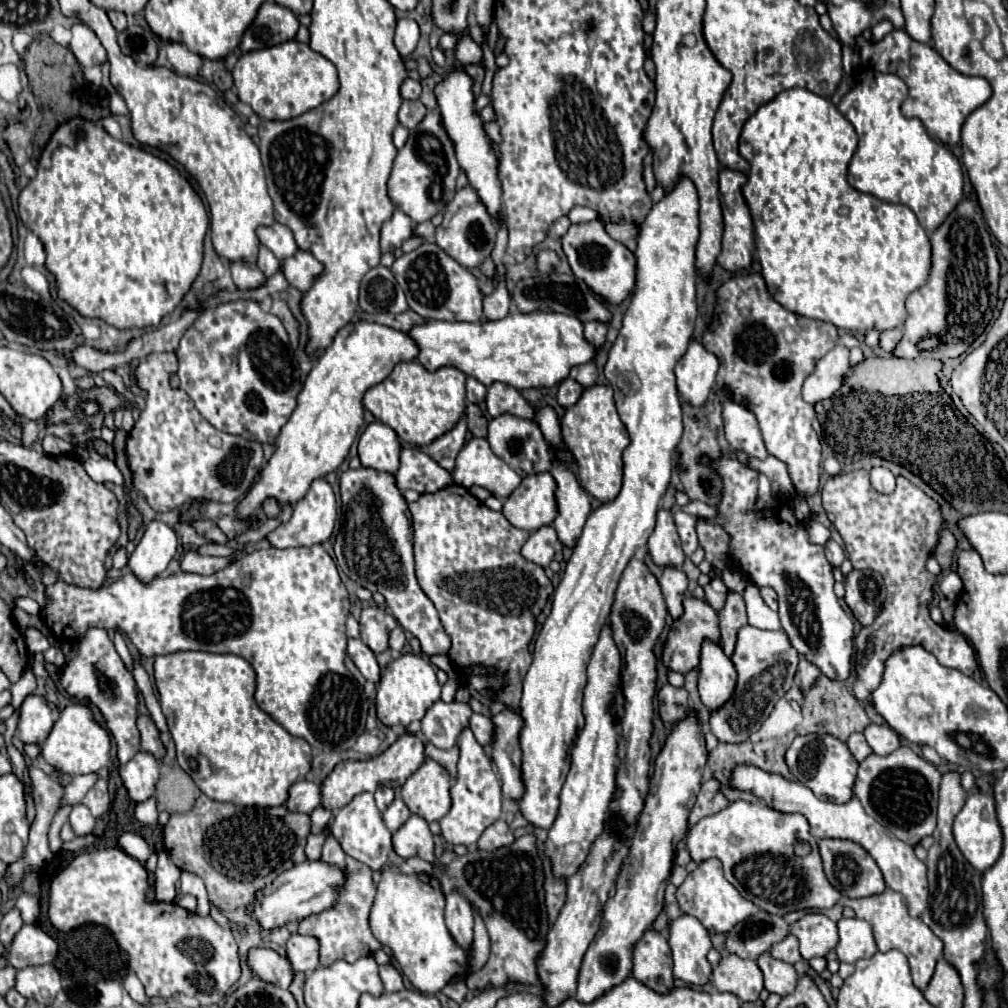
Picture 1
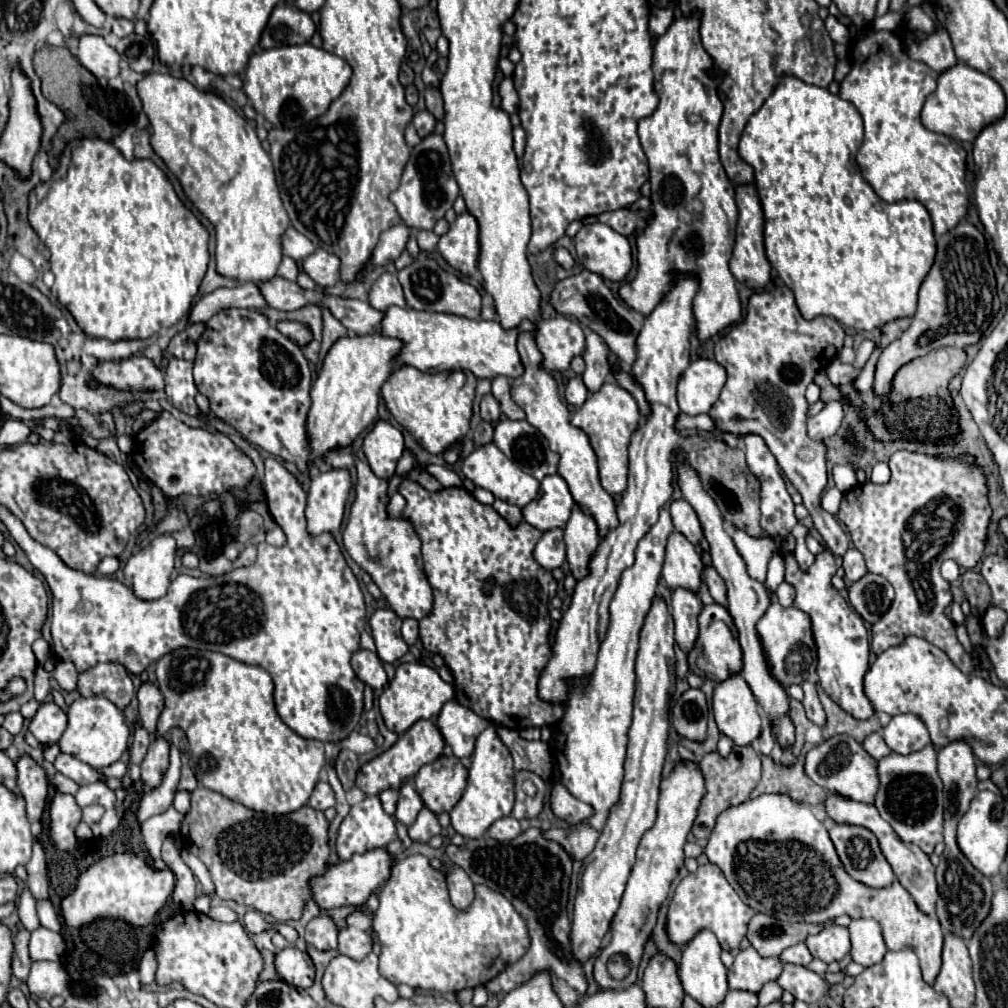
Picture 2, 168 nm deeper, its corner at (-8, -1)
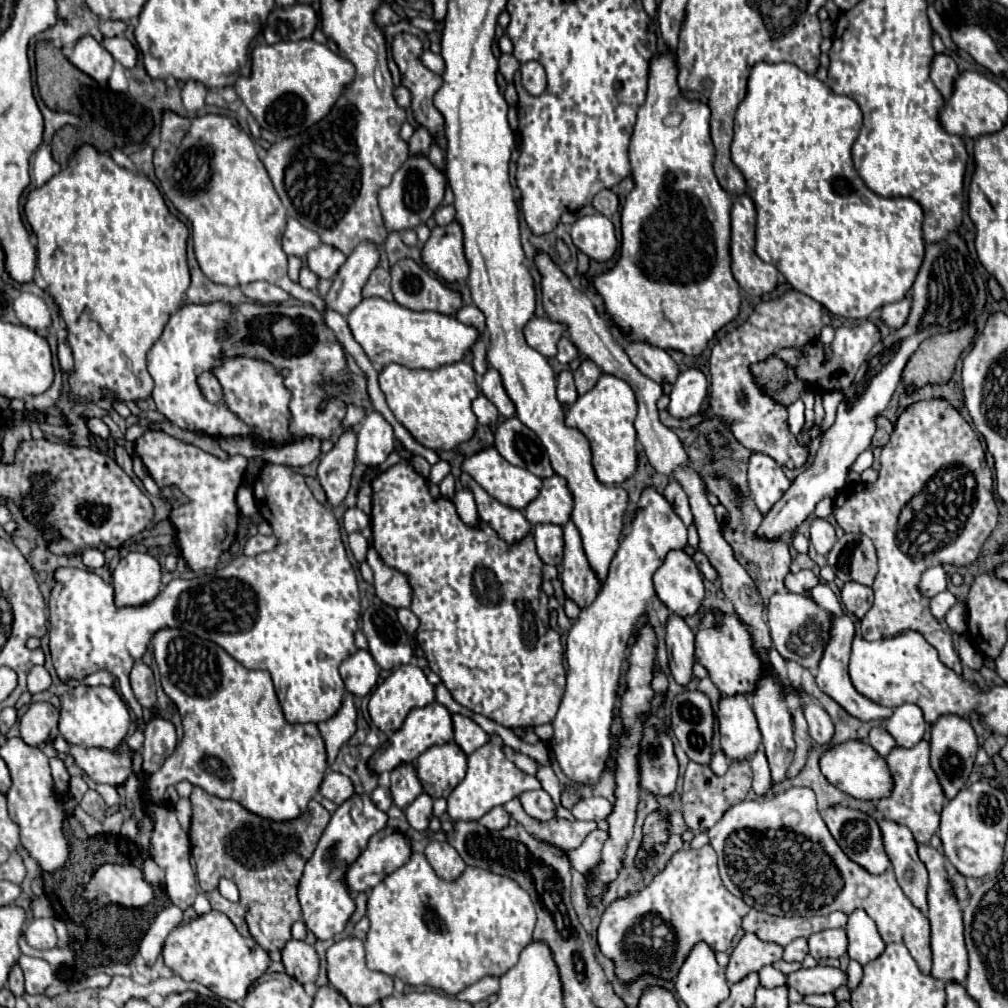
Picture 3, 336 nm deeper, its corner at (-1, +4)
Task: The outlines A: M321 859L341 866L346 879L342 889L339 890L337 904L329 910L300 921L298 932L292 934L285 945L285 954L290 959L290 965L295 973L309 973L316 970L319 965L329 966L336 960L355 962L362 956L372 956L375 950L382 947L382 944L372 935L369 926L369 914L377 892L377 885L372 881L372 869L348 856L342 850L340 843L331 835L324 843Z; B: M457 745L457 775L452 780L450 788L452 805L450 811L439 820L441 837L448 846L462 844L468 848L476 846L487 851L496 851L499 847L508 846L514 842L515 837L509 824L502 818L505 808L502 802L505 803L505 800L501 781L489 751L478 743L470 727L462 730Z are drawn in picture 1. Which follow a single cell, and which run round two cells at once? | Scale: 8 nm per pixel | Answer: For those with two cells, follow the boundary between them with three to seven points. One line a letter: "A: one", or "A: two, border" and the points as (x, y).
A: two, border (297, 933), (312, 935), (318, 941), (318, 960), (320, 964)
B: two, border (501, 818), (490, 823), (481, 832), (476, 845)

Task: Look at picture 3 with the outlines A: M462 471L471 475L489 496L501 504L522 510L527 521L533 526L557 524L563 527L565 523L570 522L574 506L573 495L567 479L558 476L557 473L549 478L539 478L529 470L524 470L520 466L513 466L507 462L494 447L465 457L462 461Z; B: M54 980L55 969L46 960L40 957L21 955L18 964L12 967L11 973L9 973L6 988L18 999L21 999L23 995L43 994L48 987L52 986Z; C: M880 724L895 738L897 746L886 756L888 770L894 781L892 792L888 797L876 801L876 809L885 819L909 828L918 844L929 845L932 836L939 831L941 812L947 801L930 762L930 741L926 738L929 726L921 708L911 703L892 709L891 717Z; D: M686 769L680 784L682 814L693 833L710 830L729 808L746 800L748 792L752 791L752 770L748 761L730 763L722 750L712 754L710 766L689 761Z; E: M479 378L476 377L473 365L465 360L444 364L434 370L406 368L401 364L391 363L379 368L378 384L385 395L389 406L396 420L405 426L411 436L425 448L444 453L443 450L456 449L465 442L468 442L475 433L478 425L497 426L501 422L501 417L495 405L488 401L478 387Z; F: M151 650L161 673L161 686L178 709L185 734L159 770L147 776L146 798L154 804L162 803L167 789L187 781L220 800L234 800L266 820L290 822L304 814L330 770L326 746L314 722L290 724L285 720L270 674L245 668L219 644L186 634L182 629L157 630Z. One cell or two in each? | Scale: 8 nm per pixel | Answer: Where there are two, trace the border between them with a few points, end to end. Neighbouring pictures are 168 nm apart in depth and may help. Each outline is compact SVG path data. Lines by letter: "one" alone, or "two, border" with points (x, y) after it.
A: two, border (542, 479), (538, 494), (523, 510)
B: two, border (18, 963), (23, 974), (23, 987), (26, 994)
C: two, border (925, 738), (922, 738), (910, 747), (897, 746)
D: two, border (730, 763), (722, 775), (717, 775), (710, 769), (710, 766)
E: two, border (479, 392), (471, 402), (471, 408), (478, 424)
F: one

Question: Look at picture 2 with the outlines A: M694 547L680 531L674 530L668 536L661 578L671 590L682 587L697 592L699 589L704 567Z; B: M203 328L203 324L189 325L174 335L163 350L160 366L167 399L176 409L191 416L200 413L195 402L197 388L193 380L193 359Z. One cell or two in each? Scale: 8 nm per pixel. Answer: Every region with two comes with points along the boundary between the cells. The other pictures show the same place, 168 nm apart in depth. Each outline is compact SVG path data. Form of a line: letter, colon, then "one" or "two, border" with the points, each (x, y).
A: one
B: two, border (192, 362), (187, 359), (173, 357), (163, 369)

